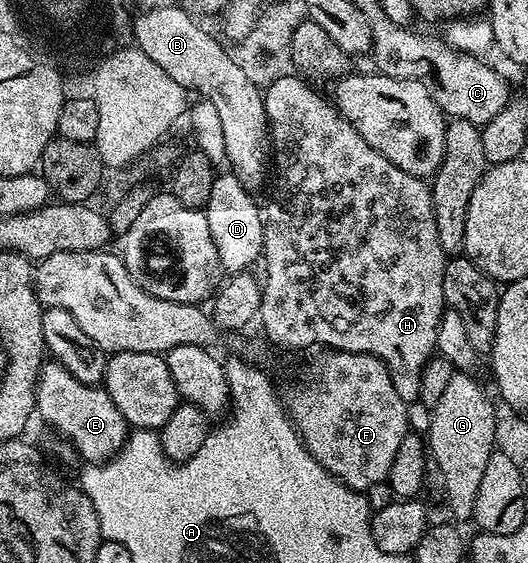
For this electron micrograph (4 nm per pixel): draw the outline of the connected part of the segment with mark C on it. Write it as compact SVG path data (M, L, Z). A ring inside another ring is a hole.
M371 21L371 43L374 68L383 75L402 75L407 79L425 79L427 90L435 98L436 105L452 118L485 126L493 115L506 107L509 100L507 85L495 69L482 65L476 56L456 52L454 49L426 41L415 33L398 29L391 21Z

